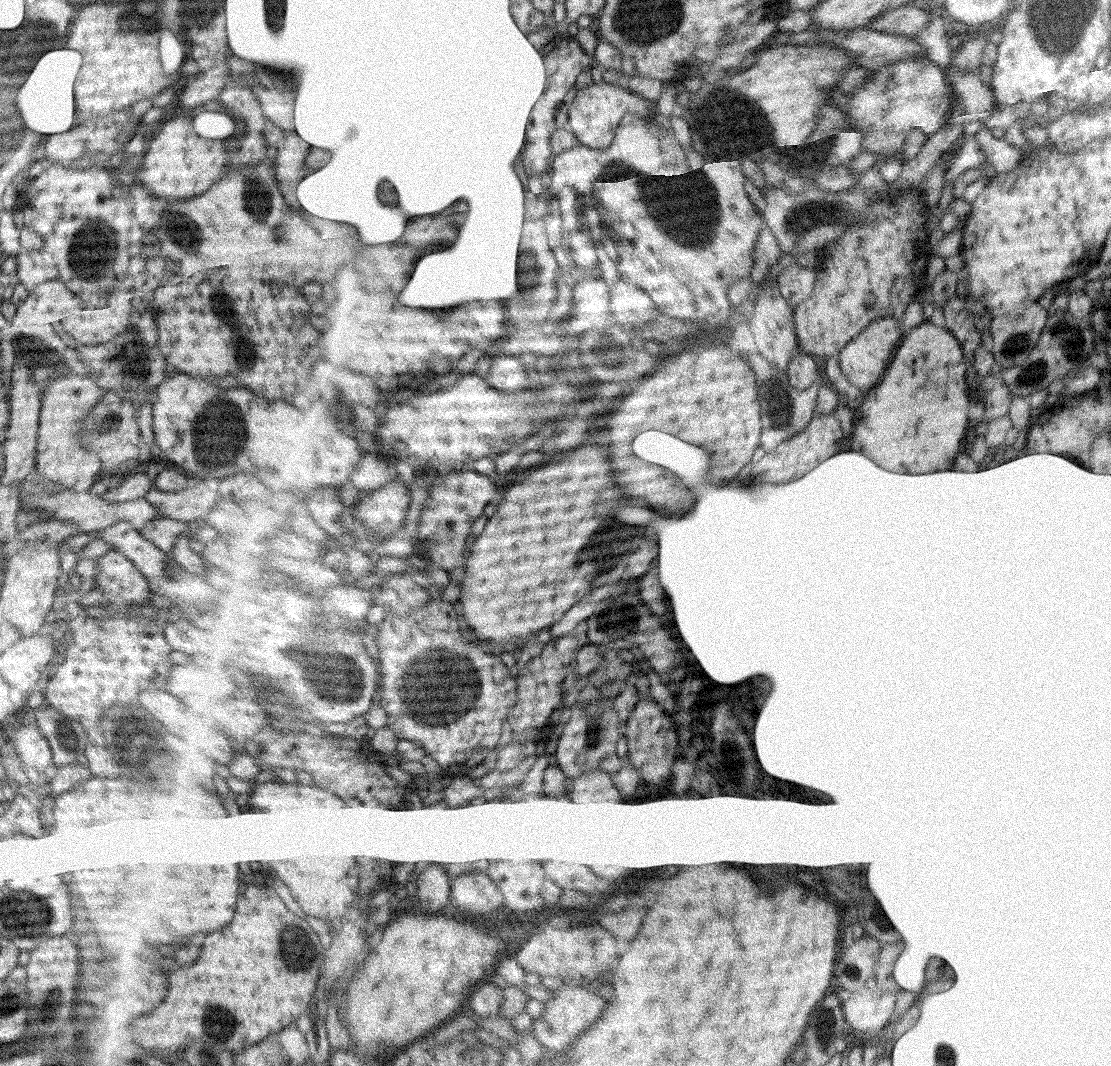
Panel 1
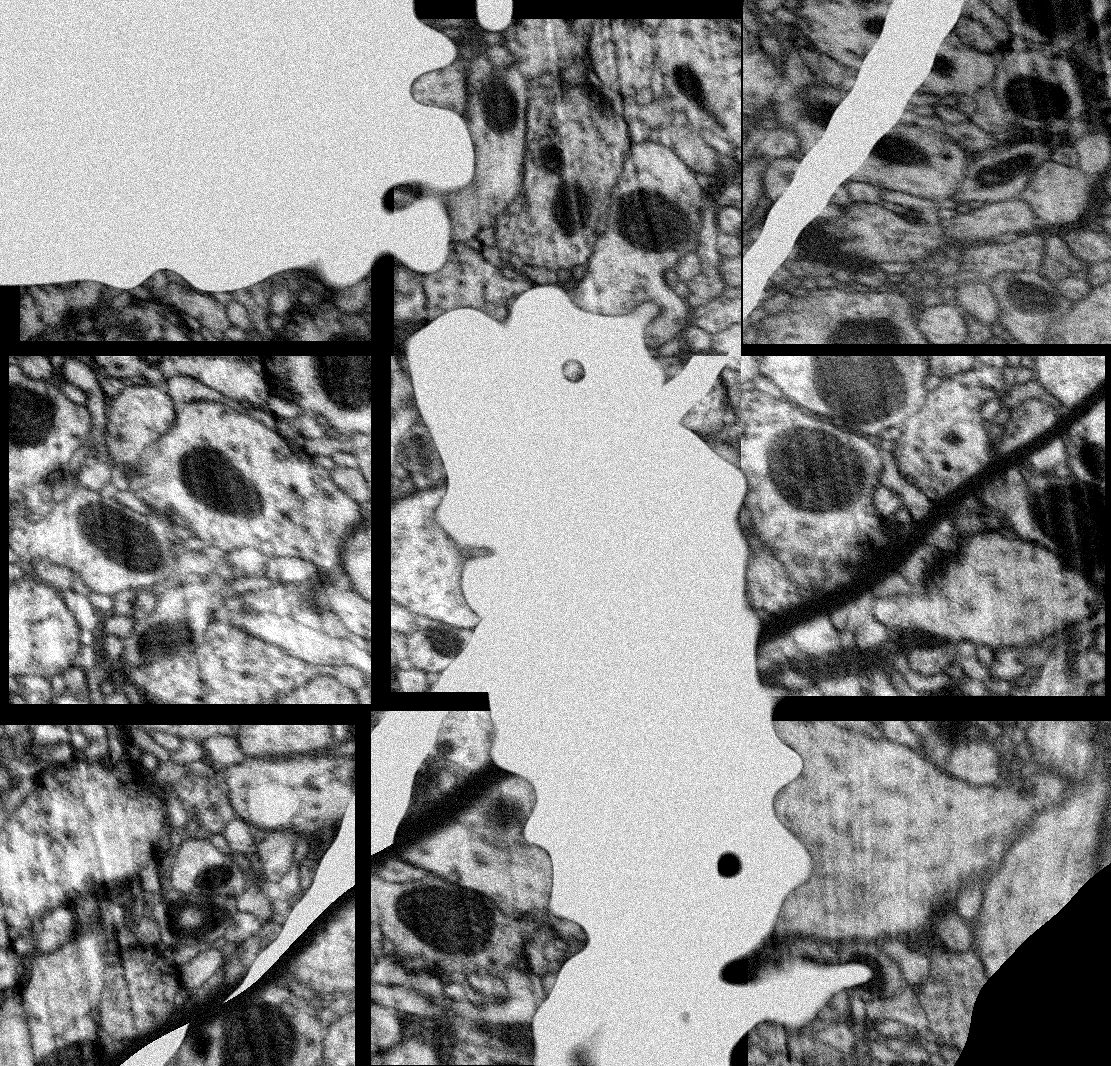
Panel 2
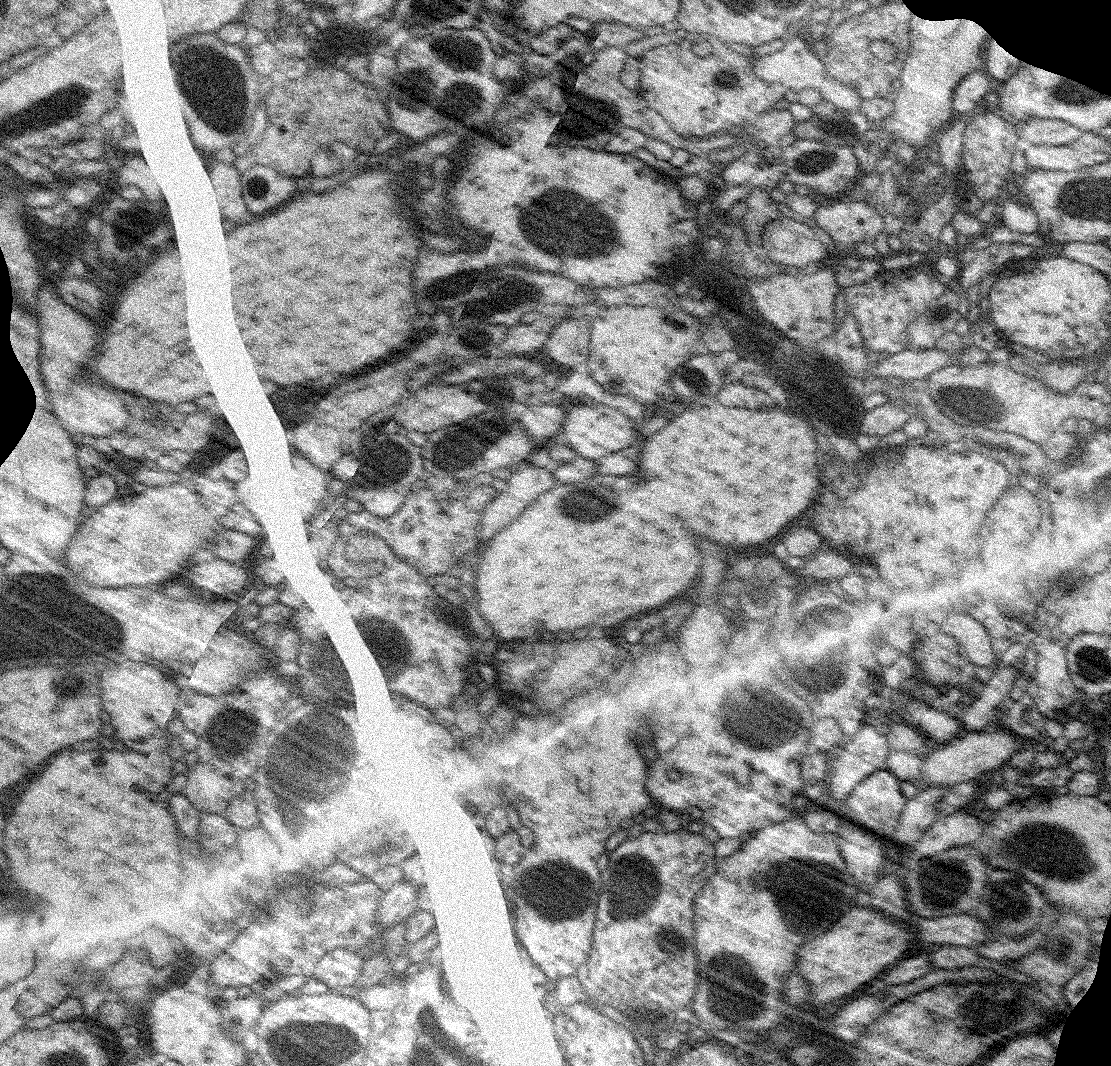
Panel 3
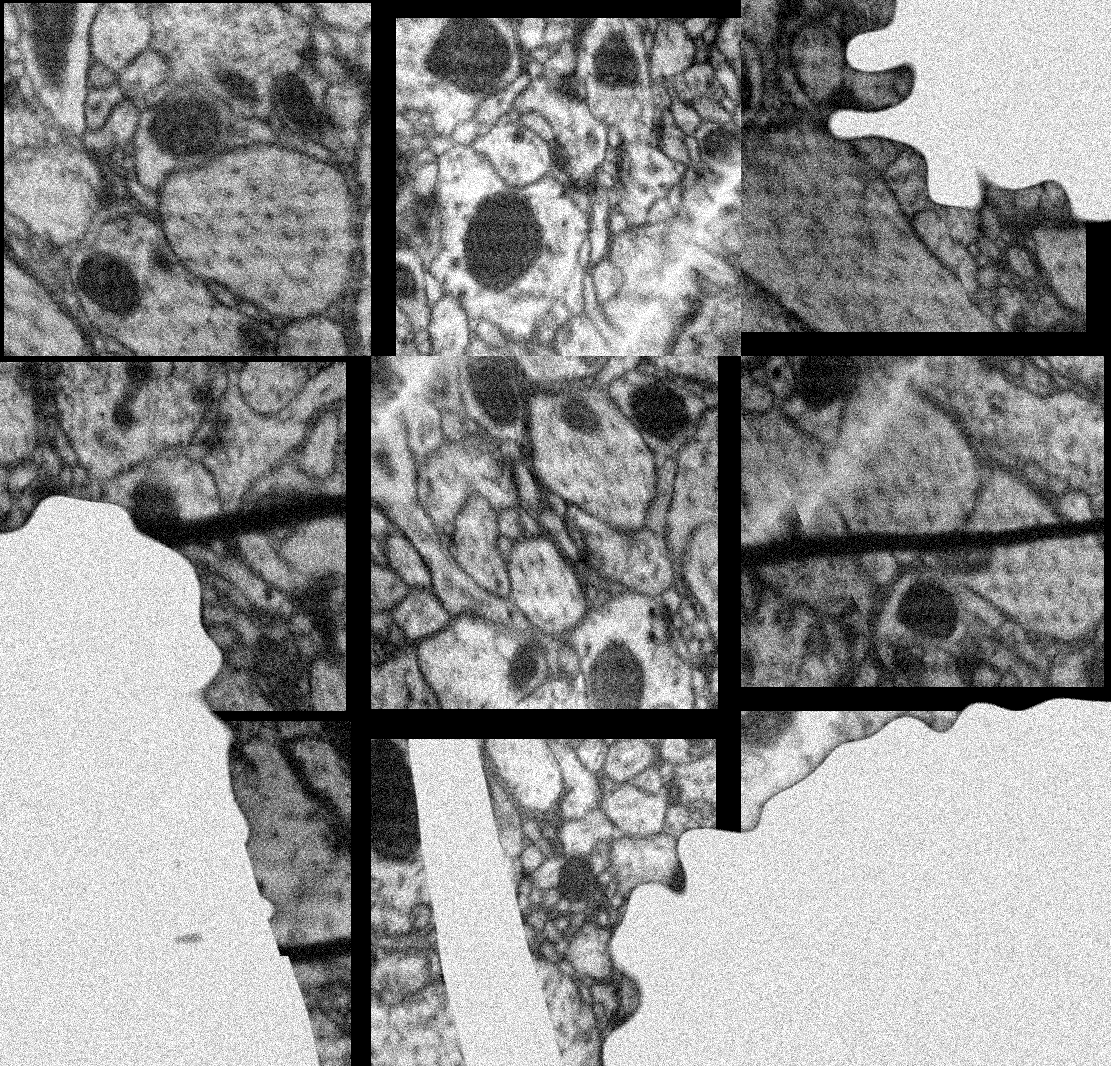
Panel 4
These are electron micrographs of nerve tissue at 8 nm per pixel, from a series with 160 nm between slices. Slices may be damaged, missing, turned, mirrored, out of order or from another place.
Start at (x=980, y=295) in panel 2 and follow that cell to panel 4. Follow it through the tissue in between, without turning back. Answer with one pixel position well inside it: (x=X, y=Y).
(x=147, y=71)

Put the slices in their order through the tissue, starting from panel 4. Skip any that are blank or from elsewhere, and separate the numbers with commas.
4, 1, 2, 3

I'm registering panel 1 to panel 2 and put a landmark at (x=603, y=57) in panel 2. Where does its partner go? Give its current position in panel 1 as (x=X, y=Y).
(x=54, y=304)

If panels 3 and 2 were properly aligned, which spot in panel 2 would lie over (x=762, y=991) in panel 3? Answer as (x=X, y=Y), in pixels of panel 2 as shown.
(x=482, y=76)

